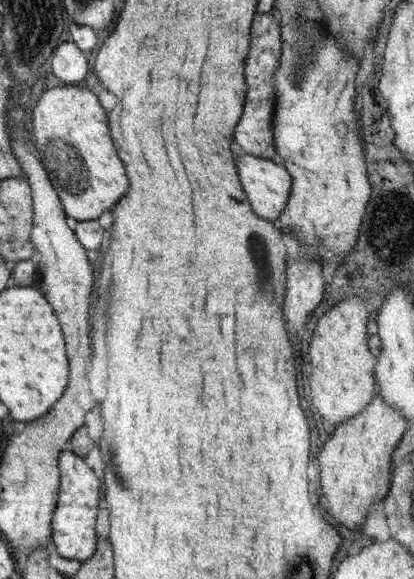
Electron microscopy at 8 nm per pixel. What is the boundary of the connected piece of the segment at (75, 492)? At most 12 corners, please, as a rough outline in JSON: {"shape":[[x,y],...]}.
{"shape":[[80,426],[58,456],[51,521],[62,558],[96,550],[102,480],[85,457],[95,444]]}

